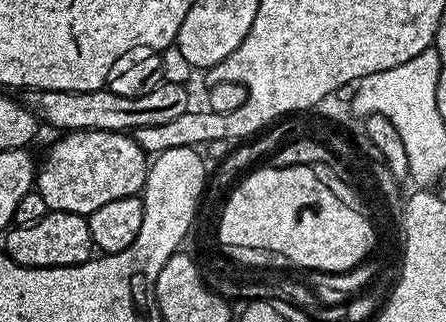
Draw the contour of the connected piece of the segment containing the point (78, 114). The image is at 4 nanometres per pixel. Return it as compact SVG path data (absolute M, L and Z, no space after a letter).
M162 83L140 96L113 94L104 86L97 90L70 92L69 90L31 90L26 93L25 103L40 121L60 133L84 132L85 130L109 130L130 133L136 128L161 126L161 122L173 122L173 118L188 115L187 91L181 84Z

